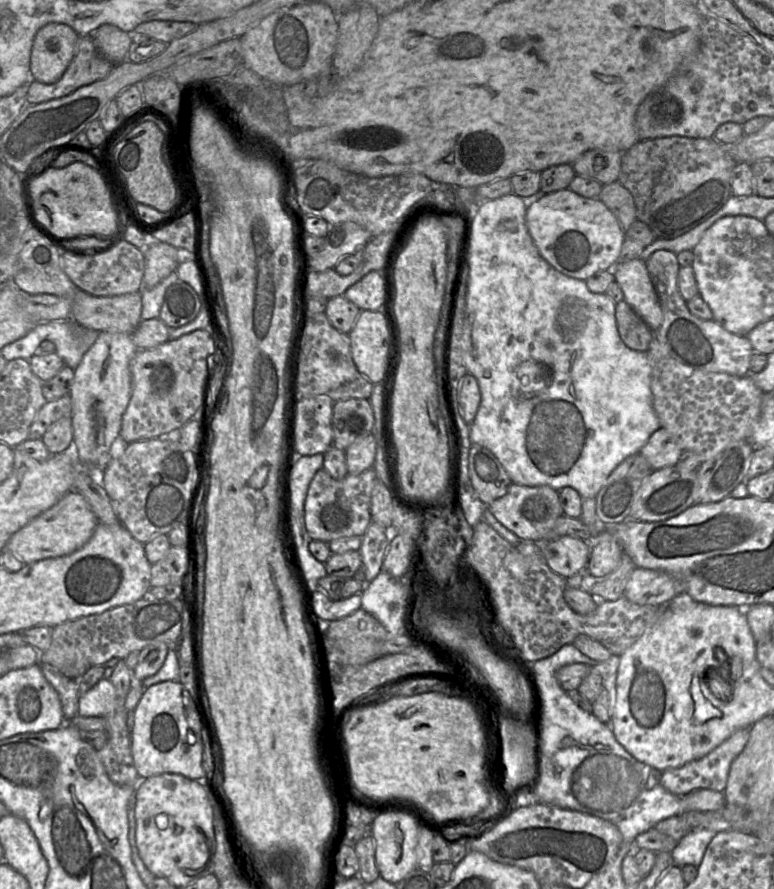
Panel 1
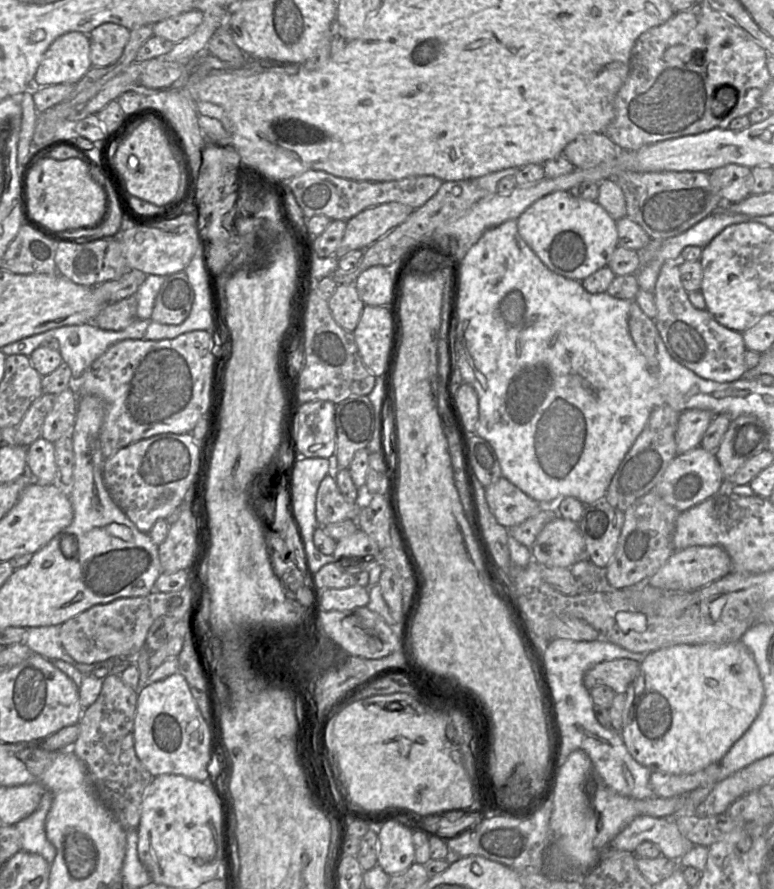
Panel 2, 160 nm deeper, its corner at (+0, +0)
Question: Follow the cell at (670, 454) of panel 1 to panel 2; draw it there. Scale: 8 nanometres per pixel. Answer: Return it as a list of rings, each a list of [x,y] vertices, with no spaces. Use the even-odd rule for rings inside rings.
[[[690,409],[682,412],[678,421],[675,441],[678,454],[699,447],[715,415],[707,410]]]

